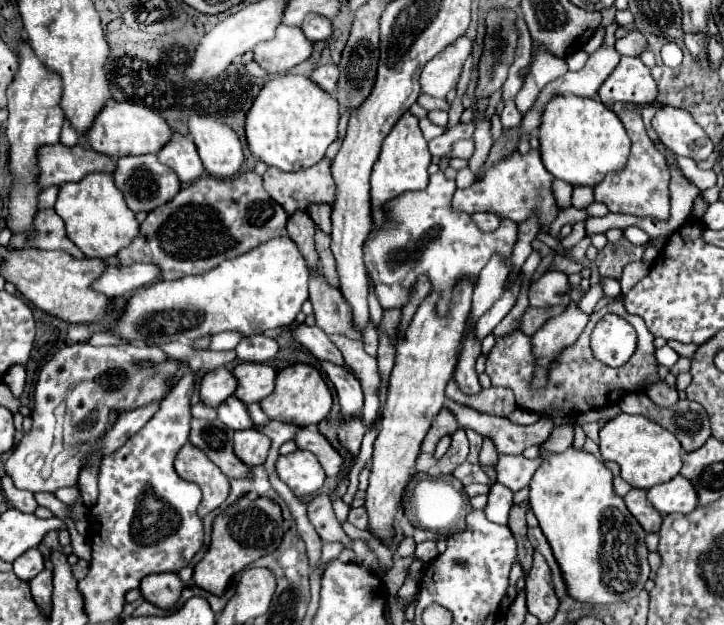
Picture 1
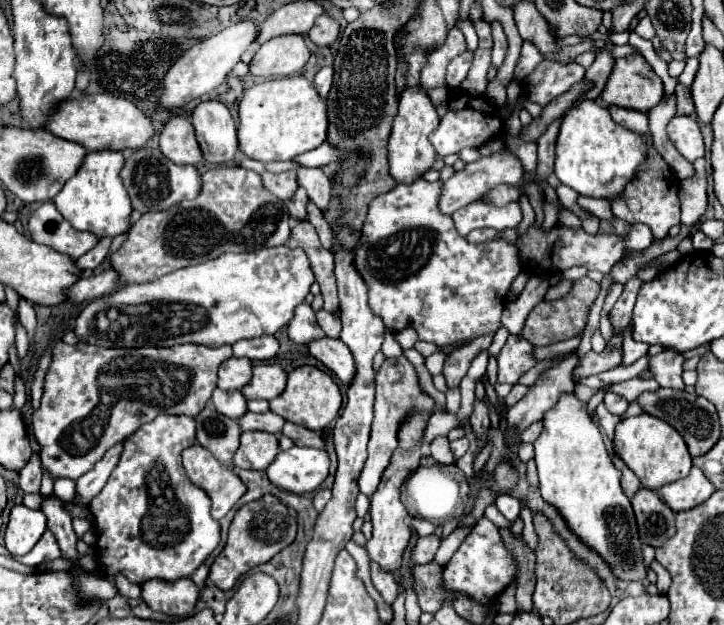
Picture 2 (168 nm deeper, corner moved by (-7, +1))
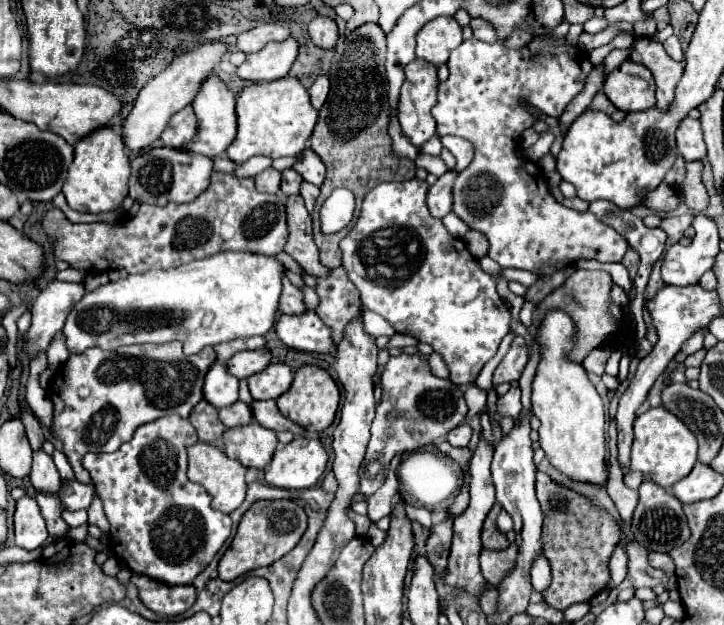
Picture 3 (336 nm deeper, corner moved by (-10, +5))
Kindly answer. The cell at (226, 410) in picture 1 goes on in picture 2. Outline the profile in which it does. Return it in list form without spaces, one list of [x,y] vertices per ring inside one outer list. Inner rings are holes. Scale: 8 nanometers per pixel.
[[[215,388],[211,402],[221,414],[225,414],[227,418],[233,418],[233,420],[239,420],[247,412],[247,400],[237,390],[235,392],[223,392],[223,390]]]

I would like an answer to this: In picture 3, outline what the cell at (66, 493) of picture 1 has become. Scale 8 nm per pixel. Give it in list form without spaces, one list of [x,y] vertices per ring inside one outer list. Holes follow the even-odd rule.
[[[54,450],[52,458],[54,458],[54,464],[56,464],[56,468],[58,468],[60,476],[62,476],[62,478],[66,478],[66,480],[74,480],[74,474],[72,474],[72,468],[70,468],[70,464],[68,464],[66,456],[64,456],[60,450]]]

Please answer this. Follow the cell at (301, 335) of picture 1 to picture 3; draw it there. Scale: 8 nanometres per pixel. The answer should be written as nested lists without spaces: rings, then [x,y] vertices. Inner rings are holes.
[[[284,276],[284,288],[282,288],[282,296],[280,296],[280,306],[278,312],[280,314],[302,314],[304,302],[302,302],[302,292],[300,288],[296,288],[288,276]]]

